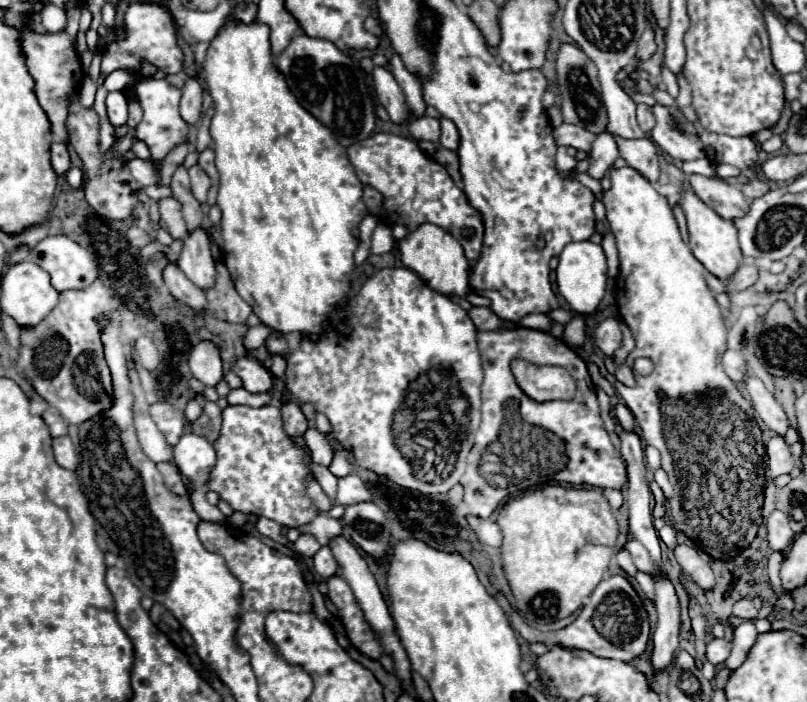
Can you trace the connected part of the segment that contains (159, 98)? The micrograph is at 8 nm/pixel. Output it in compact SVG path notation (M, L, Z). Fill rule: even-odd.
M140 79L136 81L136 97L142 105L144 111L144 119L140 121L140 125L136 127L136 137L140 141L144 141L152 153L152 159L162 161L176 145L186 143L186 135L188 135L188 125L184 123L184 119L178 113L178 103L182 97L182 89L176 89L174 85L168 85L166 79Z

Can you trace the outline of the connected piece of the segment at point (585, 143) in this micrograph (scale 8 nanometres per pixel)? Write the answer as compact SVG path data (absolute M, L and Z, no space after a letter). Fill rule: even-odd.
M562 123L560 127L554 127L552 135L558 145L570 145L578 151L590 151L592 141L596 139L594 133L586 131L580 125L570 125L570 123Z

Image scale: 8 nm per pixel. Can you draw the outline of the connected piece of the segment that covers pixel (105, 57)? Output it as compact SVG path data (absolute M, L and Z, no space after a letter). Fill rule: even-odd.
M134 1L130 3L130 9L126 11L124 23L126 23L126 37L110 43L106 47L106 53L102 53L102 75L112 73L114 69L134 71L142 65L142 61L154 63L166 75L182 71L182 51L176 41L176 27L166 9L162 9L160 5Z

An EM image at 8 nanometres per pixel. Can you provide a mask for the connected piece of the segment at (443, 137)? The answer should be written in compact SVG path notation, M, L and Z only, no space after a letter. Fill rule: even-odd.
M440 117L440 129L442 129L442 133L440 133L440 145L446 147L446 149L456 151L456 149L458 149L458 143L460 143L456 125L454 125L450 119Z

